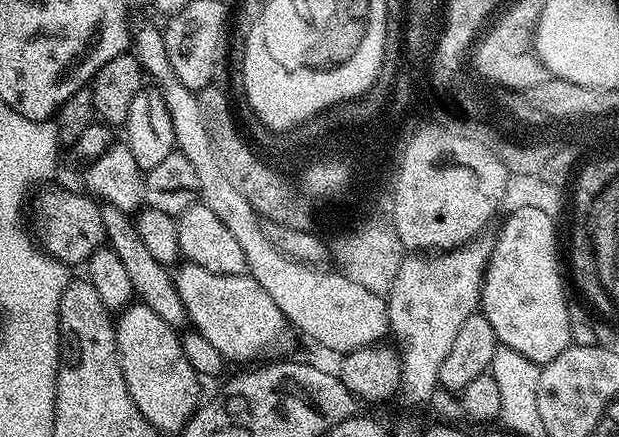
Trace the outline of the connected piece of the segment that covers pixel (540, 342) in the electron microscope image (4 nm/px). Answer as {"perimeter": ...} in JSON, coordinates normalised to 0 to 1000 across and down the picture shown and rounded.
{"perimeter":[[[864,465],[832,481],[817,501],[803,554],[798,549],[793,561],[774,700],[814,796],[838,803],[838,812],[851,812],[851,822],[872,838],[890,831],[922,787],[922,716],[913,691],[906,606],[900,600],[897,508],[893,492],[871,483]]]}

